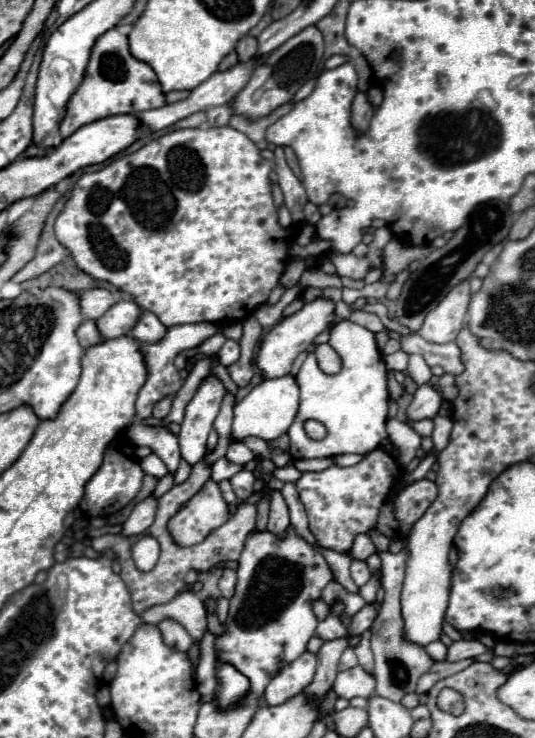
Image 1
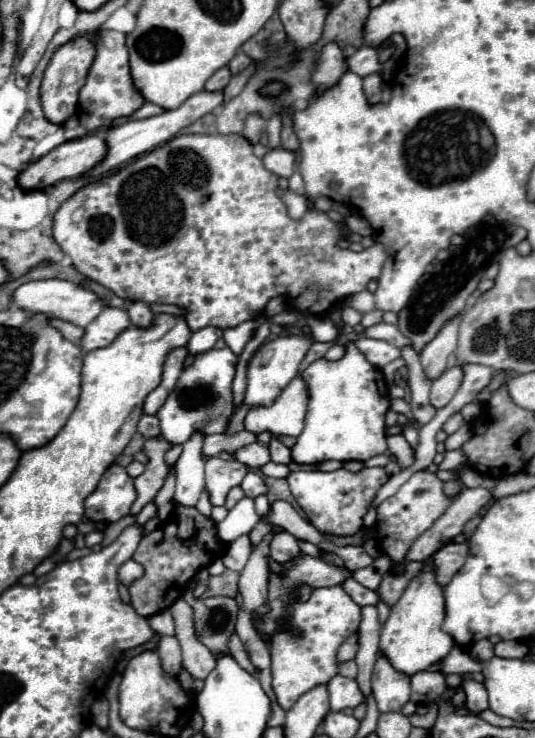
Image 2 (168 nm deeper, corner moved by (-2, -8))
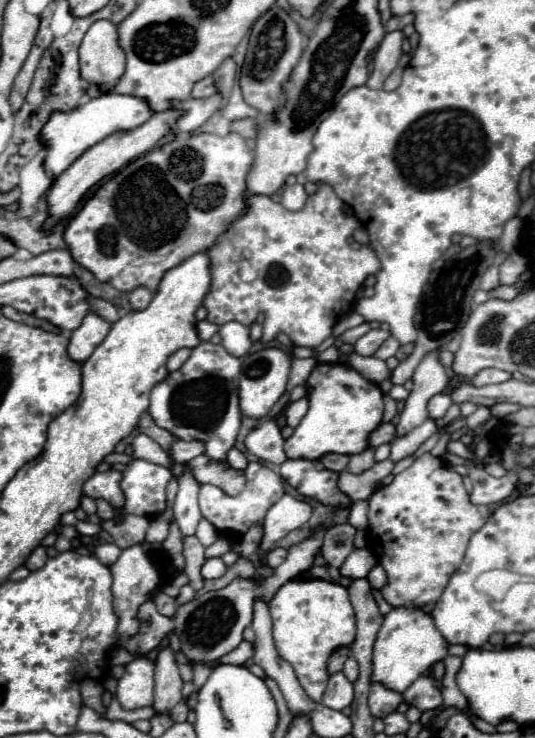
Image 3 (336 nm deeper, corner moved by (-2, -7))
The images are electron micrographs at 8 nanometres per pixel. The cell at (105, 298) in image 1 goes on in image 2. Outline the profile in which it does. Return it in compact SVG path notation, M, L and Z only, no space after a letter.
M46 279L46 281L30 281L26 285L20 285L14 291L14 305L18 305L20 309L32 311L32 313L48 313L52 317L70 321L78 327L88 327L88 323L92 323L92 319L96 319L96 315L100 315L100 311L104 309L104 303L98 299L96 293L92 293L90 289L84 289L82 285L76 285L72 281L60 281L60 279Z

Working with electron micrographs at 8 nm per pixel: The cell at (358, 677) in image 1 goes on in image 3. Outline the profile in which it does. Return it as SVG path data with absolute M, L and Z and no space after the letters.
M332 674L328 680L328 688L322 696L322 704L332 708L332 710L342 710L346 706L350 706L354 698L354 690L352 690L352 682L342 674Z

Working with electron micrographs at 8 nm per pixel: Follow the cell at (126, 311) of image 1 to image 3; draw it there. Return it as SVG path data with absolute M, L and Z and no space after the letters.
M88 312L84 316L84 322L70 336L68 356L76 362L84 362L94 352L94 348L106 338L108 330L110 324L104 318L94 312Z

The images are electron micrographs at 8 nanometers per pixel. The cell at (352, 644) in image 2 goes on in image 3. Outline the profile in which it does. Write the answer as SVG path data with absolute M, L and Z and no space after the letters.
M340 648L340 650L336 650L336 652L330 656L330 660L328 660L328 674L336 674L336 672L340 672L342 666L344 666L344 662L346 662L346 658L348 658L348 654L350 654L348 648Z

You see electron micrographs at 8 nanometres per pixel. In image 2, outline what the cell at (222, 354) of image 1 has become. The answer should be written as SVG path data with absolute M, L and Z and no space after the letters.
M210 349L202 355L196 355L194 363L190 367L186 367L182 371L182 377L178 379L176 389L170 393L170 397L166 399L166 403L162 405L162 409L156 413L160 419L160 429L164 433L164 439L170 443L184 443L190 439L190 435L194 431L202 431L204 435L212 435L212 433L224 433L232 415L232 377L234 377L234 367L236 367L238 357L228 349Z

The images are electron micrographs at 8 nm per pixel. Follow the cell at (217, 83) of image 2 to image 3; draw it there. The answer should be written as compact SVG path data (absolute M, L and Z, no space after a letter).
M208 76L208 78L204 78L204 80L200 80L200 82L196 82L196 86L192 88L192 98L208 98L208 96L212 96L216 90L214 90L214 84L212 84L212 76Z

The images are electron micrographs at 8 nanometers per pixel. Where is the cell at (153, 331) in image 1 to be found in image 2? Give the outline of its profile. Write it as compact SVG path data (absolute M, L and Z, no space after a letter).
M134 301L130 307L128 307L128 315L132 319L132 325L136 327L150 327L152 325L152 311L148 309L146 303L140 303L140 301Z

